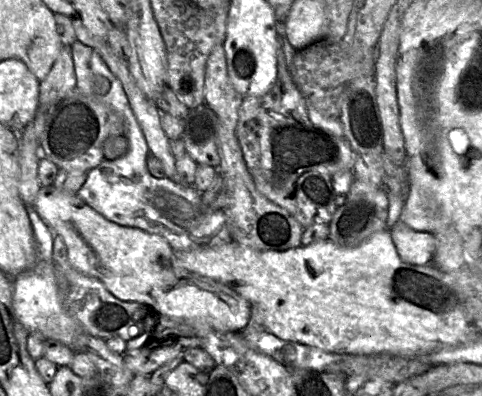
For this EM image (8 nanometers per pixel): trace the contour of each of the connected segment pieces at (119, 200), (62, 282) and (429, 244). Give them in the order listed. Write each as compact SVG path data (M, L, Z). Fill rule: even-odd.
M77 40L71 46L71 54L76 74L76 90L118 113L124 121L124 136L129 142L128 151L123 157L115 160L104 159L97 167L90 170L76 195L103 217L118 225L137 228L162 237L175 252L231 240L226 228L224 210L206 207L202 203L201 194L193 186L177 184L168 178L156 179L149 173L146 165L149 148L143 131L122 83L111 72L101 56L94 49ZM92 75L102 76L109 82L106 93L93 92Z
M54 234L51 263L55 267L56 284L61 290L63 307L93 337L107 340L111 337L120 336L129 340L167 328L189 326L184 320L169 315L161 315L148 305L120 300L112 295L98 279L72 268L68 261L66 244L58 234Z
M400 220L387 228L387 231L398 255L404 262L424 265L433 258L435 240L429 232L414 230Z

